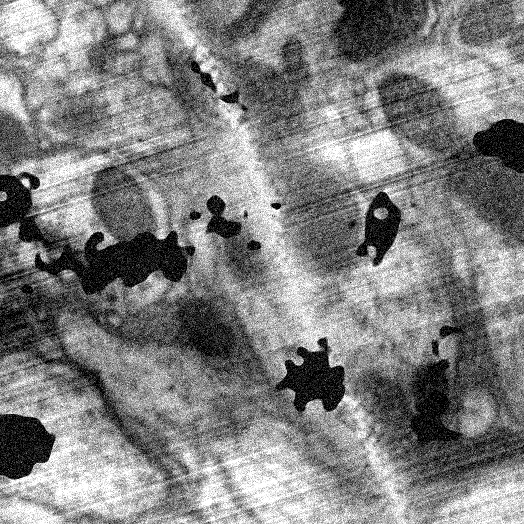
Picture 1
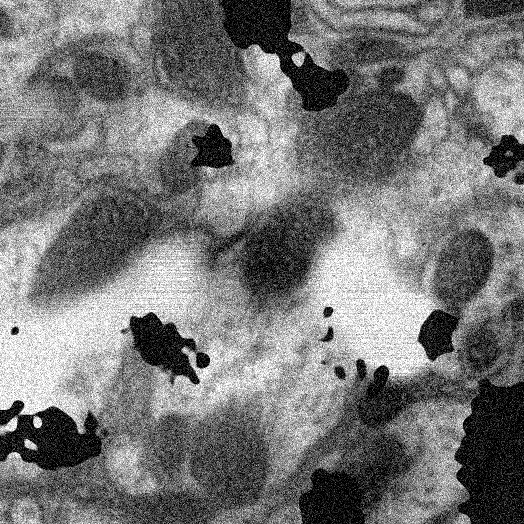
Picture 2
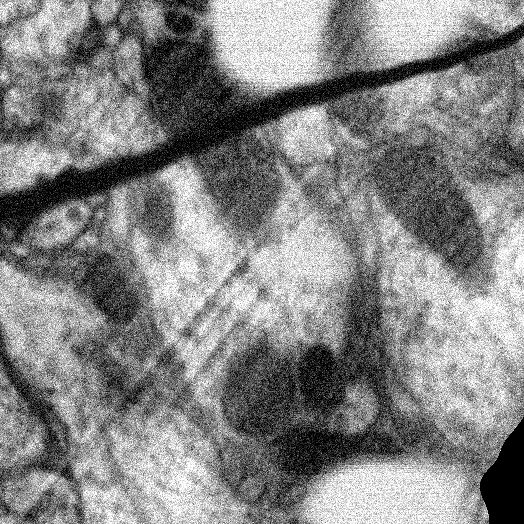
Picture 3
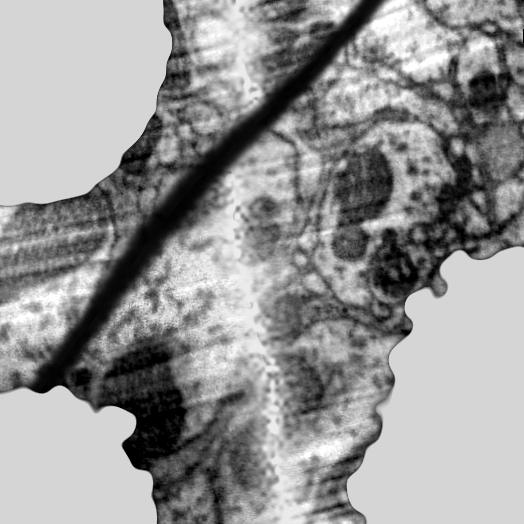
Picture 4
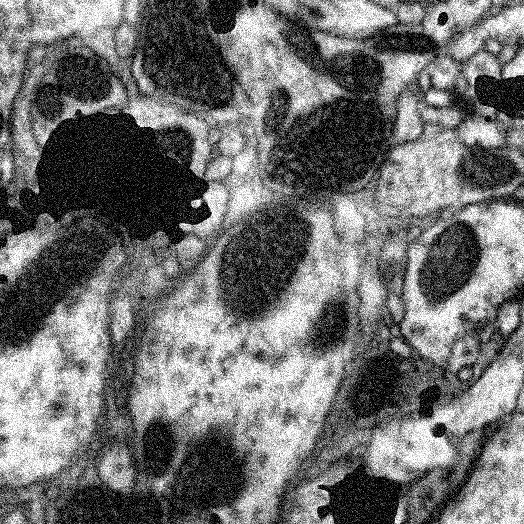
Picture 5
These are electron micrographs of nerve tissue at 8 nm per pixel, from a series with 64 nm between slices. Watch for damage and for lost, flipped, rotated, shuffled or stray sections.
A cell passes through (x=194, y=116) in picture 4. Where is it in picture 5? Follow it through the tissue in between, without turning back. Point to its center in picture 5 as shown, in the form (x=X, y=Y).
(x=231, y=145)

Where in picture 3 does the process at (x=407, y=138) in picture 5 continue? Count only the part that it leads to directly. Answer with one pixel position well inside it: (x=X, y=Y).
(x=127, y=61)

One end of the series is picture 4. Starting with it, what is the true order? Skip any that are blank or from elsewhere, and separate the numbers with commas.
4, 2, 3, 1, 5

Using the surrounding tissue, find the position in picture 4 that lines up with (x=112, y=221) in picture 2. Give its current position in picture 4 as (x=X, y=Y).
(x=62, y=215)

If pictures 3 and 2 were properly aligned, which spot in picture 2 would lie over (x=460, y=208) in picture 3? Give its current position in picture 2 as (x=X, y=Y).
(x=57, y=253)

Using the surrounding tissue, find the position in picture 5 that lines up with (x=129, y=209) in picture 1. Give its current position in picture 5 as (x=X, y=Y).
(x=443, y=264)

